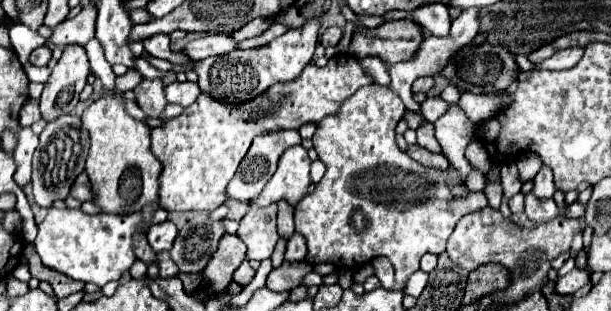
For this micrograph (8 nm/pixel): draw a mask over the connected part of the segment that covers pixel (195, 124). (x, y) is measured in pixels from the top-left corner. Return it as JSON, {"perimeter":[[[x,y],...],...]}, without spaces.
{"perimeter":[[[340,54],[328,60],[324,68],[308,64],[302,76],[292,84],[276,84],[256,100],[232,106],[200,94],[198,100],[182,116],[164,122],[162,128],[152,130],[152,154],[162,164],[158,202],[164,210],[206,210],[212,212],[226,202],[226,186],[232,180],[238,164],[246,156],[254,136],[298,130],[302,124],[318,124],[330,114],[338,114],[342,102],[358,88],[372,84],[358,58]]]}

